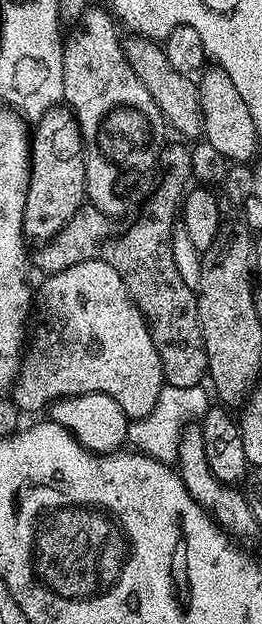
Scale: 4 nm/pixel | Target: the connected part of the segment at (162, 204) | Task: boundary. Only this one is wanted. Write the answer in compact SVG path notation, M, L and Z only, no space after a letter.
M168 142L159 152L158 166L161 171L163 167L163 176L160 179L158 176L149 198L134 216L135 224L128 231L121 232L116 239L109 240L97 251L97 255L117 269L121 281L125 281L125 289L130 293L131 300L147 318L153 345L161 357L166 386L198 387L208 378L199 301L197 291L185 285L173 257L174 231L183 209L183 199L193 179L192 148L186 142L175 142L179 143Z

